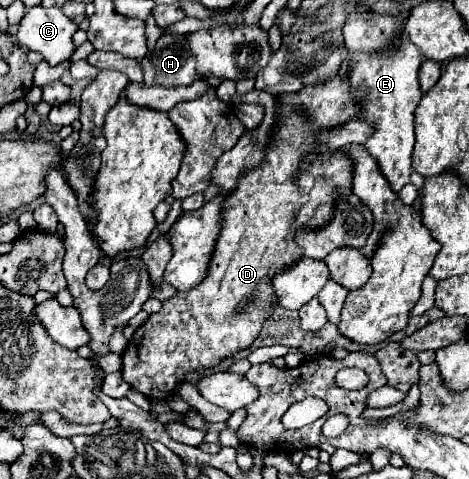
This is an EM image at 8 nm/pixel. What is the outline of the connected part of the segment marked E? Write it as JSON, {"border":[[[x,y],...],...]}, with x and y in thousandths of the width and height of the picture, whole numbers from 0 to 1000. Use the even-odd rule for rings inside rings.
{"border":[[[866,77],[853,94],[810,115],[759,111],[746,127],[746,190],[751,203],[772,219],[772,248],[802,265],[797,282],[785,290],[780,311],[802,332],[814,365],[827,374],[840,403],[849,403],[866,382],[874,382],[874,328],[883,311],[883,228],[900,207],[891,177],[891,144],[900,115]]]}

